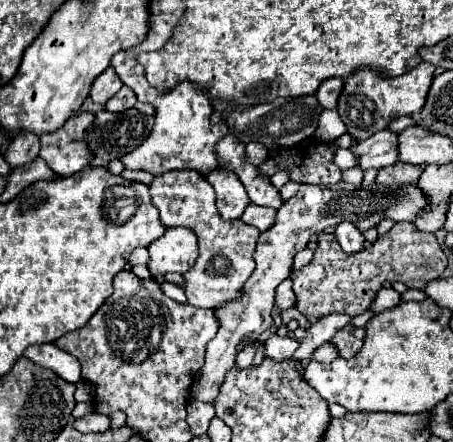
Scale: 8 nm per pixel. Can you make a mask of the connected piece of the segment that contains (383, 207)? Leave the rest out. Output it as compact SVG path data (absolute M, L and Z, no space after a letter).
M302 184L298 194L290 200L286 200L276 216L276 224L262 232L258 238L258 246L254 252L256 270L244 284L244 296L238 298L238 302L228 302L216 310L216 316L220 320L220 330L212 338L212 342L206 348L206 362L200 370L198 382L194 382L194 398L200 402L214 404L214 398L218 396L218 388L224 380L224 374L230 366L236 362L236 352L242 348L242 342L256 342L258 336L268 330L272 324L272 306L274 306L274 290L276 286L290 276L292 270L292 258L298 250L306 248L312 234L326 230L328 226L336 226L342 220L358 222L362 218L370 218L374 214L382 214L384 218L392 218L394 222L410 220L414 222L418 214L428 206L426 194L418 188L418 184L402 184L398 188L384 188L384 190L332 190L326 186L310 186Z

